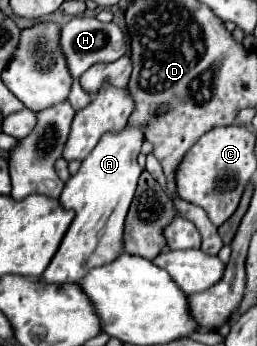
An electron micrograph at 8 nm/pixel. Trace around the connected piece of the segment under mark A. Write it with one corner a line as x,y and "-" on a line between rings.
125,127
103,135
101,143
97,143
97,147
83,159
79,171
65,183
59,201
65,209
75,211
75,219
67,229
59,251
43,273
45,281
75,283
89,269
107,265
123,253
123,223
143,171
137,163
143,141
145,135
139,127

